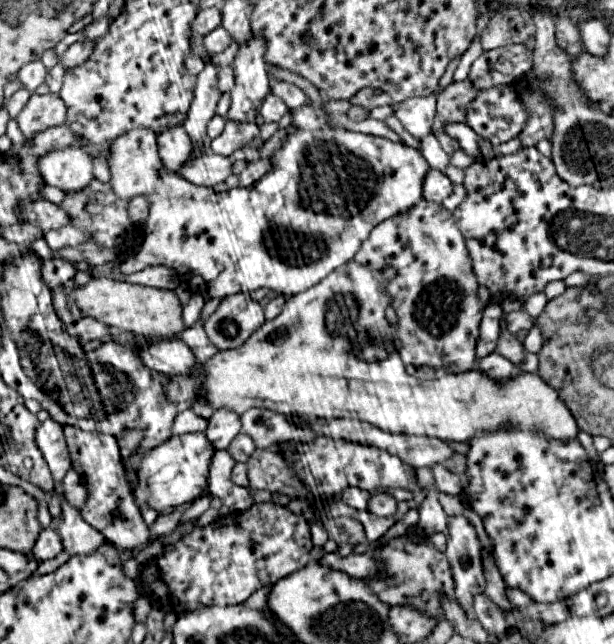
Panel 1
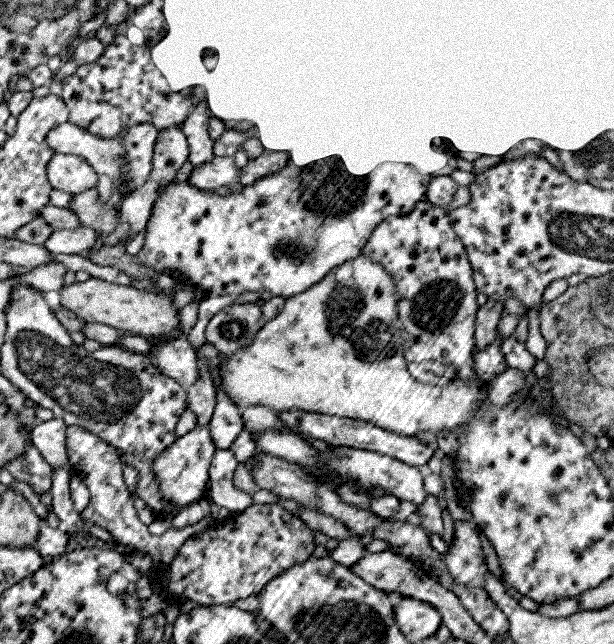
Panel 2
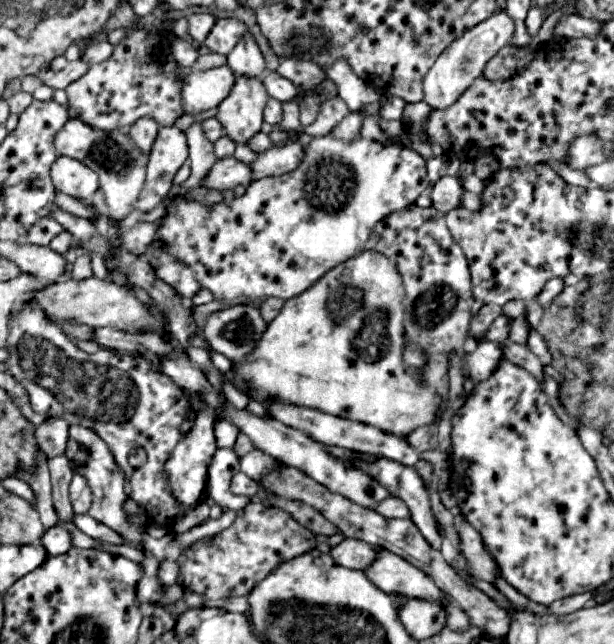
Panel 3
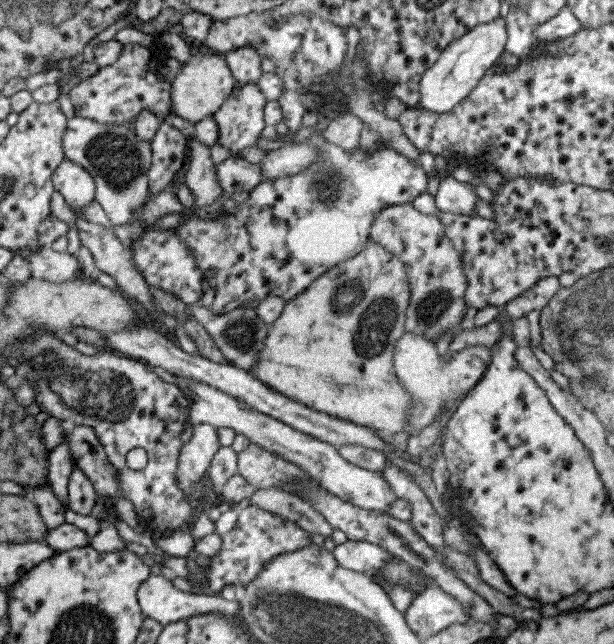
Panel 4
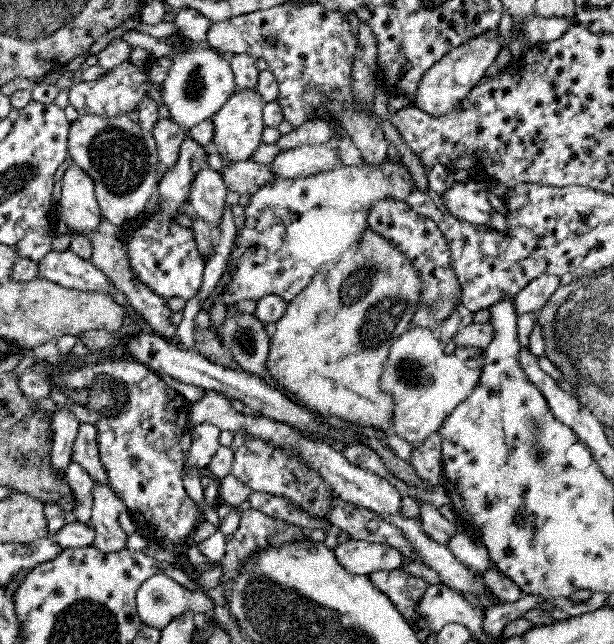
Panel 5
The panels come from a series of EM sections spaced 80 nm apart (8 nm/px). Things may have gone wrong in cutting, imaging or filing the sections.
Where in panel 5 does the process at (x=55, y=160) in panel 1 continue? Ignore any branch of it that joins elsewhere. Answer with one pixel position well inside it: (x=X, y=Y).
(x=80, y=212)

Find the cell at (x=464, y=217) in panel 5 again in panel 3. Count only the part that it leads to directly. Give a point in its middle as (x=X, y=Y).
(x=445, y=194)

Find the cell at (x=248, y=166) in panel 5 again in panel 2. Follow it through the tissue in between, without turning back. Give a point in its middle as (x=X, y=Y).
(x=218, y=171)

